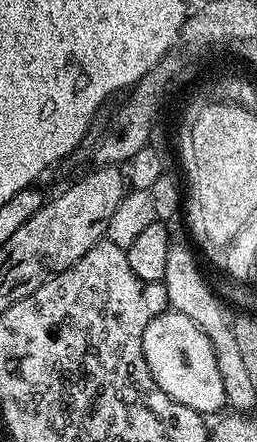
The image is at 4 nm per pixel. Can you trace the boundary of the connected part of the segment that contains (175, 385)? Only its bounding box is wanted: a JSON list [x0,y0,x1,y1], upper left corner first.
[142,309,227,416]

